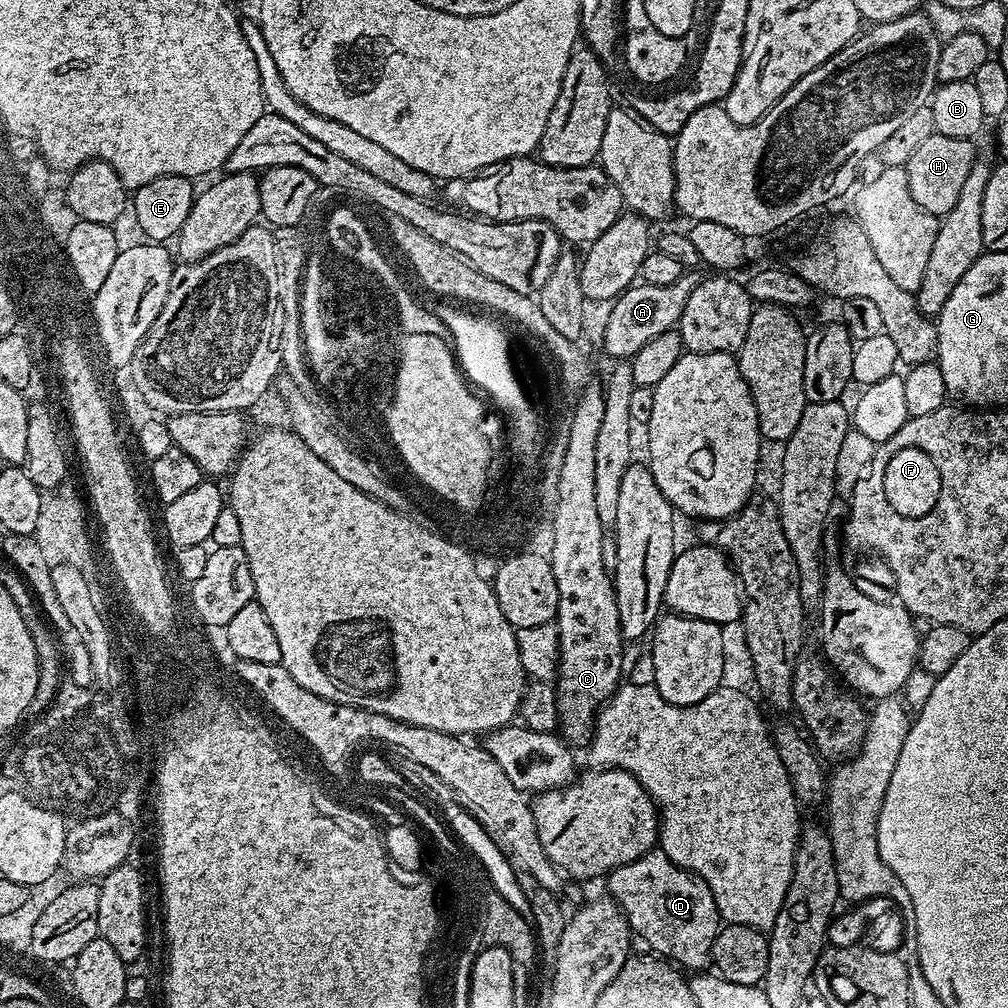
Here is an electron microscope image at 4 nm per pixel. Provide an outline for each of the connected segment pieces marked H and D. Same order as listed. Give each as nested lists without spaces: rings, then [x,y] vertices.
[[[932,135],[914,150],[914,158],[907,164],[909,174],[910,193],[914,201],[924,212],[942,218],[954,207],[958,199],[958,192],[966,183],[966,176],[970,174],[972,165],[978,159],[975,143],[962,138],[946,138],[945,136]]]
[[[653,850],[642,858],[608,873],[606,883],[608,883],[607,895],[619,905],[631,931],[637,937],[640,935],[653,948],[649,949],[657,957],[684,970],[704,970],[712,964],[712,947],[717,934],[720,933],[722,921],[706,882],[696,873],[687,872],[686,869],[677,866],[665,852]]]

